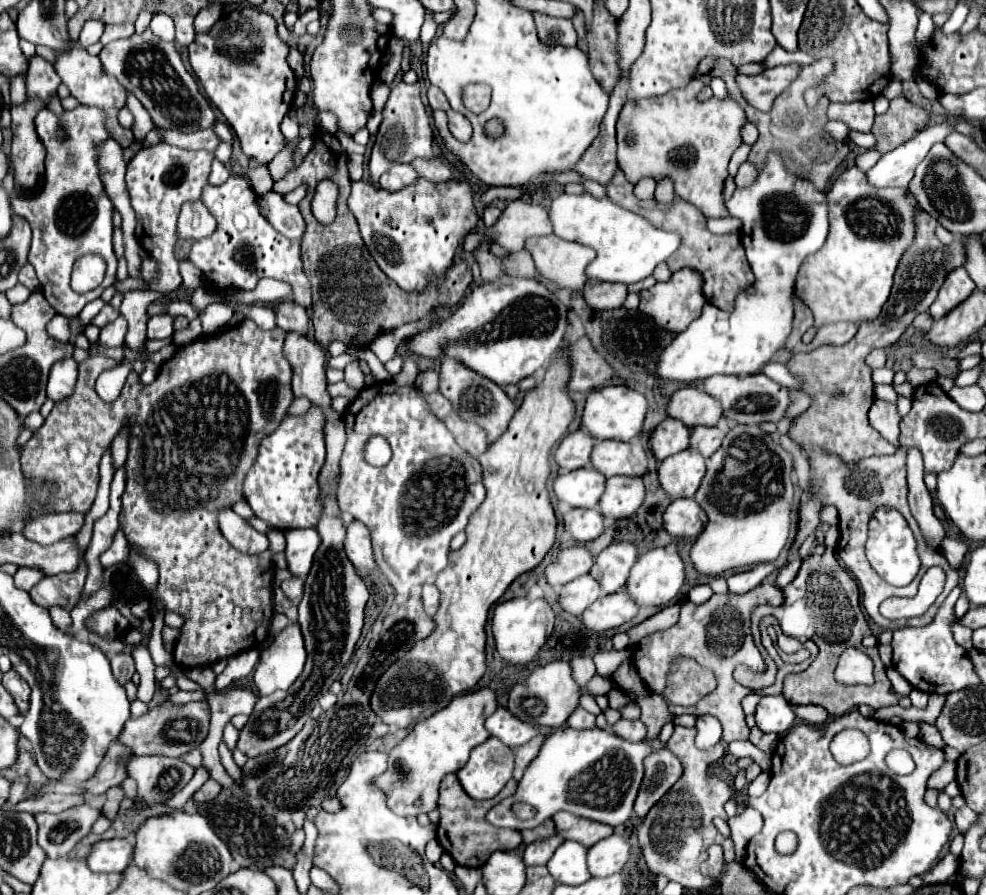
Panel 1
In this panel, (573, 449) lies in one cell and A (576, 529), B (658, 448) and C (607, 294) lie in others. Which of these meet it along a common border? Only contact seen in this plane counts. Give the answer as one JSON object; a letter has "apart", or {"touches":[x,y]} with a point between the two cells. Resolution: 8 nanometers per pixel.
{"A":"apart","B":"apart","C":"apart"}

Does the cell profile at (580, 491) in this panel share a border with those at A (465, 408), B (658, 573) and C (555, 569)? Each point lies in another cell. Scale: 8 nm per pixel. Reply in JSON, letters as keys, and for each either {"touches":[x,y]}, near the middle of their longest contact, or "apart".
{"A":"apart","B":"apart","C":"apart"}

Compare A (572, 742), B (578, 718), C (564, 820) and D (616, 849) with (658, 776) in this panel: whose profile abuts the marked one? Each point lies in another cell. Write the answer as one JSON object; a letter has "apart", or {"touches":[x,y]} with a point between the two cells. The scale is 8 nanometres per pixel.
{"A":{"touches":[641,782]},"B":"apart","C":"apart","D":"apart"}

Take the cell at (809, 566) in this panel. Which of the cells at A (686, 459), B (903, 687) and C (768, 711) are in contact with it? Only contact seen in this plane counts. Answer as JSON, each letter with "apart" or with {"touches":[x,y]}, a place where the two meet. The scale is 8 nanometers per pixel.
{"A":"apart","B":{"touches":[891,682]},"C":{"touches":[786,699]}}

